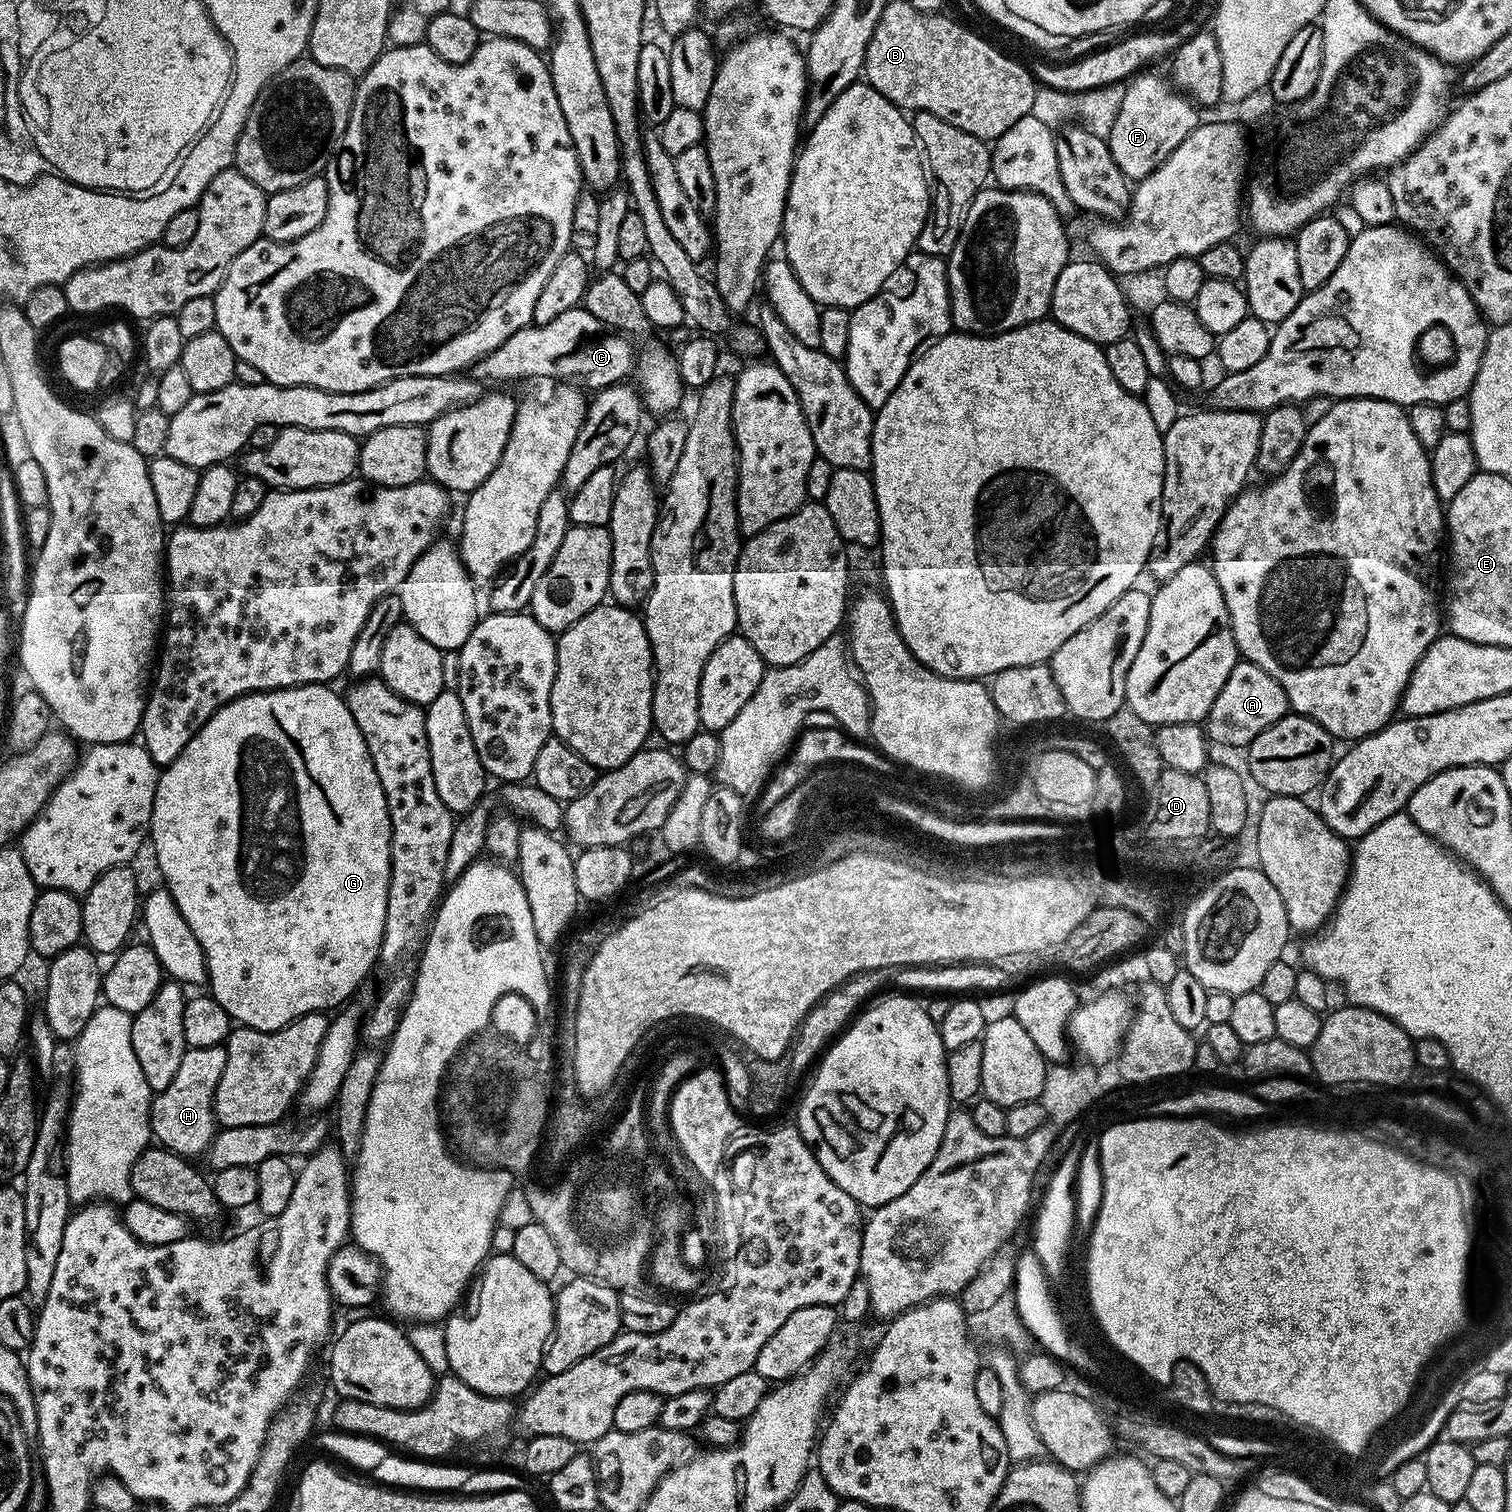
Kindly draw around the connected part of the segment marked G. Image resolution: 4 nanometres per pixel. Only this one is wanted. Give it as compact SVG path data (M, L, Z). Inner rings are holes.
M303 684L293 688L275 688L269 692L248 692L244 696L234 698L229 704L222 705L217 712L186 742L182 754L174 758L161 771L160 781L156 784L154 794L154 806L152 807L152 823L150 825L150 844L156 851L156 864L160 867L160 876L163 887L168 889L169 894L174 898L178 910L182 910L182 918L186 918L186 926L194 930L194 938L204 951L206 966L208 967L207 983L212 984L210 995L220 1003L222 1010L232 1017L237 1025L263 1032L273 1032L279 1028L284 1028L290 1022L294 1022L299 1016L305 1016L311 1012L327 1013L331 1010L339 1009L349 1003L356 992L356 987L368 976L368 971L372 967L377 967L380 958L380 943L384 940L384 927L386 926L386 902L388 901L388 891L390 890L390 874L392 873L392 827L390 826L390 814L386 806L386 794L382 790L382 782L378 782L378 774L374 770L374 762L368 753L368 747L364 741L362 730L358 730L358 722L354 722L354 714L350 714L348 701L343 695L340 696L328 684Z

